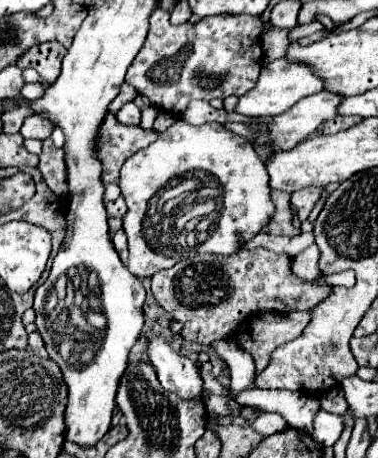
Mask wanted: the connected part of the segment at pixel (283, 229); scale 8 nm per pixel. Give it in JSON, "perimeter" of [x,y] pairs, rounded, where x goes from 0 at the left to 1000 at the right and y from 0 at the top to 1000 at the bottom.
{"perimeter":[[[720,417],[720,439],[730,448],[730,465],[725,478],[714,483],[714,496],[704,496],[704,509],[720,513],[794,513],[794,496],[772,491],[772,443],[767,443],[767,426],[757,426],[751,417]]]}

